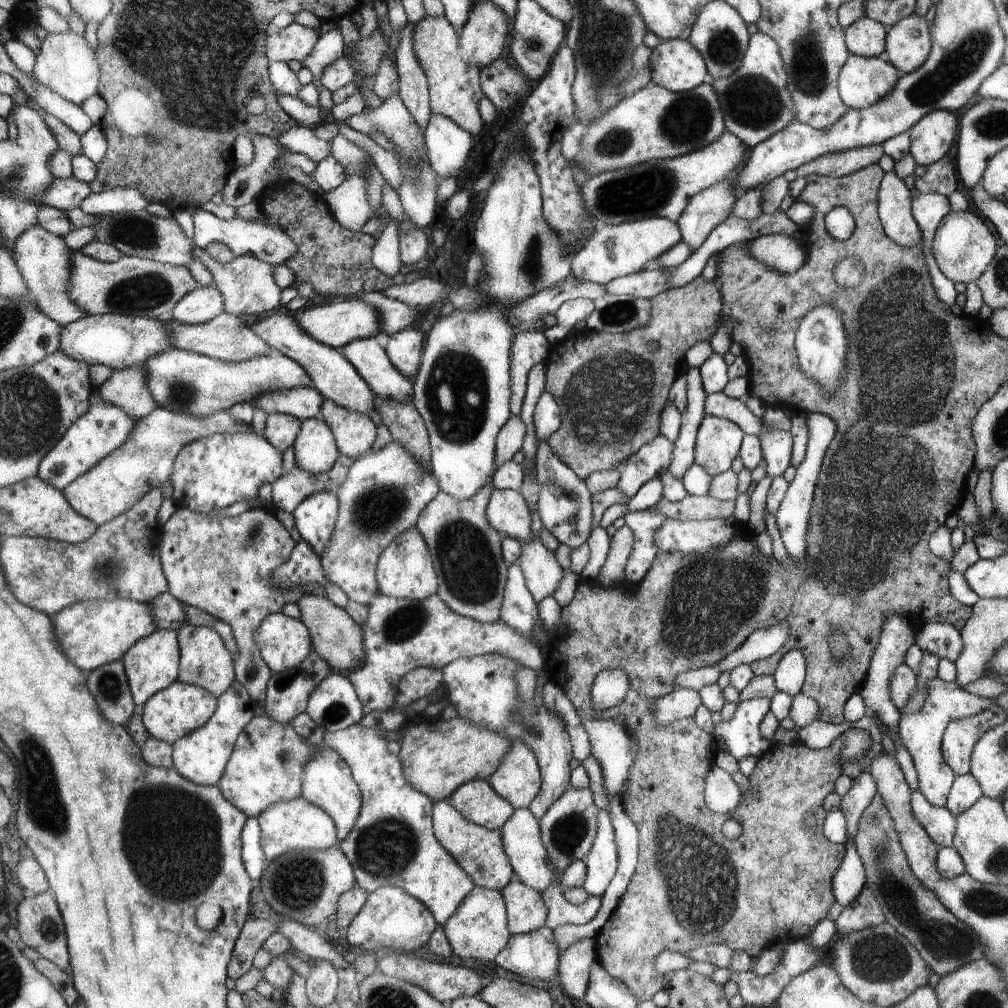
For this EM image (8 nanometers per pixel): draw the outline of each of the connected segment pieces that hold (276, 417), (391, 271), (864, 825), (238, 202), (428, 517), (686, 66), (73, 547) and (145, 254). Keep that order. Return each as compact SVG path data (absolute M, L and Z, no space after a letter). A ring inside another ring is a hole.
M271 413L266 417L263 438L278 453L283 453L289 446L295 442L296 436L299 434L301 419L293 415L281 413Z
M391 218L383 232L375 238L371 262L375 269L392 278L402 265L398 249L398 226Z
M875 794L860 816L853 843L864 863L864 886L876 897L885 921L917 949L933 973L944 977L964 964L983 958L984 948L977 932L946 909L936 893L922 885L911 871L892 817L880 794Z
M253 133L248 137L253 147L252 160L246 166L235 166L229 172L220 192L223 203L234 209L242 207L250 200L258 198L260 192L267 188L267 186L271 186L271 184L282 185L287 179L308 188L311 192L316 192L324 196L325 192L321 190L321 187L308 174L305 174L300 168L290 167L282 163L282 158L290 151L278 141L277 137L256 135Z
M490 481L475 495L464 501L450 497L439 490L414 524L424 537L432 555L436 571L436 595L440 596L454 613L480 623L495 622L499 619L505 570L507 570L507 563L503 562L499 550L504 534L499 534L488 523L485 514L492 490Z
M683 39L664 40L652 48L651 83L678 93L708 80L707 65L697 48Z
M161 487L148 492L135 507L116 519L101 525L97 532L84 543L73 544L43 537L4 537L1 552L1 564L5 568L9 586L15 596L37 610L47 614L57 614L60 610L81 600L89 599L131 599L142 603L150 603L157 596L170 592L168 576L164 571L161 552L163 525L159 524L159 510L163 504Z
M147 209L122 213L101 215L94 226L95 241L114 244L123 254L130 257L141 257L160 263L187 265L192 260L194 239L176 221L155 216Z

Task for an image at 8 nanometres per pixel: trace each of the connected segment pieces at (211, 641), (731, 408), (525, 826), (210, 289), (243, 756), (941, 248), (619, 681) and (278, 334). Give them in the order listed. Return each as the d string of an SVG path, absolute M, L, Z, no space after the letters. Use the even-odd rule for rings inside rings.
M186 624L178 630L180 640L179 680L206 688L217 698L224 694L235 680L235 660L221 640L221 635L211 627Z
M722 391L706 393L702 407L704 416L713 415L734 422L744 435L755 436L761 431L761 420L753 416L743 399L729 398Z
M521 807L512 812L511 818L499 829L503 841L504 853L508 857L514 876L529 888L542 892L554 881L559 882L558 872L547 856L540 839L540 823L530 813L528 807Z
M211 285L194 288L185 295L170 313L170 317L187 324L210 321L222 313L224 297L221 290Z
M265 714L254 716L237 735L218 783L219 788L245 816L255 817L271 803L301 797L301 771L305 761L319 749L307 745L291 729L290 723L274 723Z
M969 210L949 211L941 217L931 240L930 249L935 257L940 273L955 282L967 282L979 279L988 264L995 258L997 242L985 222Z
M622 668L600 670L595 675L590 690L593 710L615 707L625 698L629 685L628 674Z
M281 310L275 311L263 320L255 321L248 326L261 340L268 344L273 352L279 352L299 363L312 379L313 387L325 399L335 401L335 404L351 412L368 415L373 408L374 392L370 386L357 374L357 371L342 357L340 350L316 343L310 339L294 321L294 316L287 316Z

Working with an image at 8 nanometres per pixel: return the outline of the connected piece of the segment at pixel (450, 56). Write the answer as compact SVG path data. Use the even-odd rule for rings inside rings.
M424 16L414 24L412 47L426 76L430 112L449 117L449 120L455 121L465 132L477 135L483 126L477 110L479 99L483 96L479 68L468 65L467 61L461 62L458 38L459 30L454 29L444 16Z

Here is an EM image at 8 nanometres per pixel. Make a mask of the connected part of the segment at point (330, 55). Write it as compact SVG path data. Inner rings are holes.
M337 26L325 34L319 33L317 42L302 60L301 64L312 74L313 80L320 78L324 68L342 55L341 32Z

